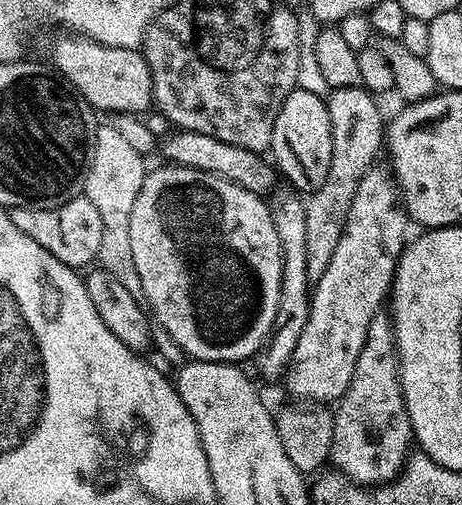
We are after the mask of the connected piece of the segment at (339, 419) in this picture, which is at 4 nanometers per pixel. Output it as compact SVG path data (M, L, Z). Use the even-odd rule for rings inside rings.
M377 312L374 322L370 322L370 330L366 330L366 342L362 342L362 354L358 354L358 362L354 366L354 378L350 378L346 394L340 396L334 408L331 467L361 486L379 486L395 480L404 469L414 444L406 402L400 389L400 361L396 350L396 334L392 331L393 317L389 313L387 316L386 312Z

